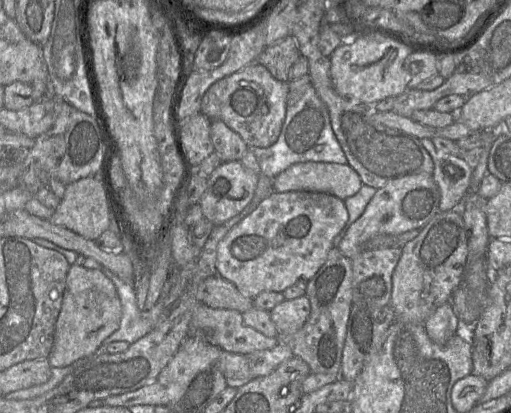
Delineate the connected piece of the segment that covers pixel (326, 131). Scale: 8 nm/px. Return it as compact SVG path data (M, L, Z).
M309 86L293 106L287 106L285 120L277 141L269 147L250 149L259 162L262 174L272 179L291 165L301 162L348 164L331 127L328 109L313 86Z

